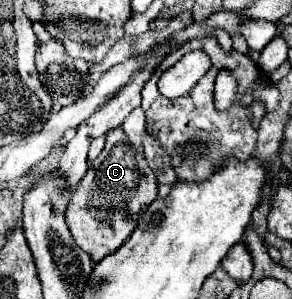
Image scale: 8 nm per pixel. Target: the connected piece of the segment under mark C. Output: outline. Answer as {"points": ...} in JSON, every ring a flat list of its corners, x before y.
{"points":[[115,127,107,133,105,149,93,161,93,167,87,169,85,177,77,185,67,211,65,221,75,239,75,243,89,253,93,261,101,261,105,255,113,253,121,243,129,237,129,231,137,225,137,219,145,207,157,195,157,181,155,173,147,165,141,151,137,151,125,131]]}

